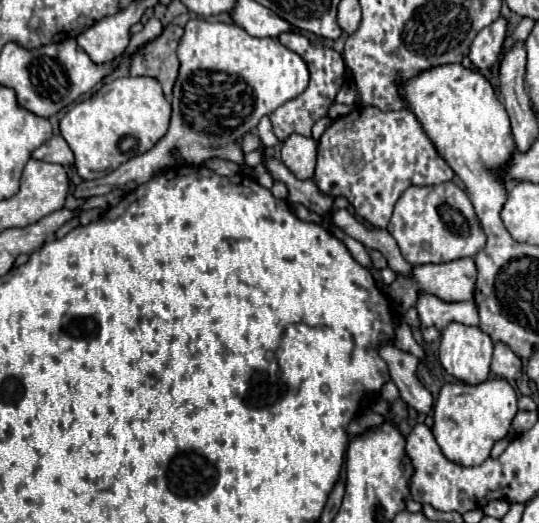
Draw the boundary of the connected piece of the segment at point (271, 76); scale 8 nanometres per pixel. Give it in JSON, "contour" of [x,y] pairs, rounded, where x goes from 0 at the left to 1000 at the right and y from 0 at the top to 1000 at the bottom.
{"contour":[[[371,34],[349,38],[341,50],[341,65],[330,80],[327,103],[334,115],[334,141],[327,149],[323,176],[319,176],[319,226],[315,226],[315,245],[308,260],[286,283],[230,310],[200,337],[145,352],[137,367],[145,379],[167,379],[208,363],[249,363],[260,352],[271,352],[289,333],[297,333],[297,325],[315,321],[323,314],[323,294],[330,294],[345,314],[356,314],[356,317],[371,317],[386,302],[419,302],[438,310],[456,333],[464,333],[468,321],[453,314],[449,260],[456,252],[468,252],[479,241],[486,222],[505,218],[516,203],[549,187],[571,164],[571,134],[553,103],[545,103],[508,73],[471,73],[438,46],[382,42]]]}

